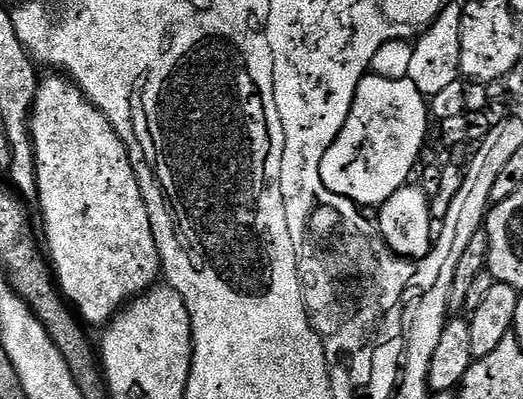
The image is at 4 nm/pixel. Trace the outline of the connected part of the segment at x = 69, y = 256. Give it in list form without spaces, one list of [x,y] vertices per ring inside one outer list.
[[[48,74],[48,76],[45,75],[43,79],[41,79],[35,98],[35,104],[32,107],[31,125],[32,141],[34,142],[34,150],[36,151],[36,165],[38,166],[38,194],[40,195],[38,211],[44,215],[44,236],[48,239],[46,252],[50,257],[51,267],[54,269],[56,283],[64,299],[75,309],[79,319],[83,321],[85,325],[107,325],[112,317],[115,316],[129,300],[135,300],[136,297],[145,295],[148,289],[153,287],[162,276],[158,246],[154,242],[154,230],[150,230],[150,214],[146,210],[146,202],[142,198],[142,190],[138,186],[138,178],[132,169],[128,151],[122,142],[122,138],[118,138],[114,126],[110,126],[108,119],[84,97],[83,92],[81,92],[71,80],[62,74]]]

